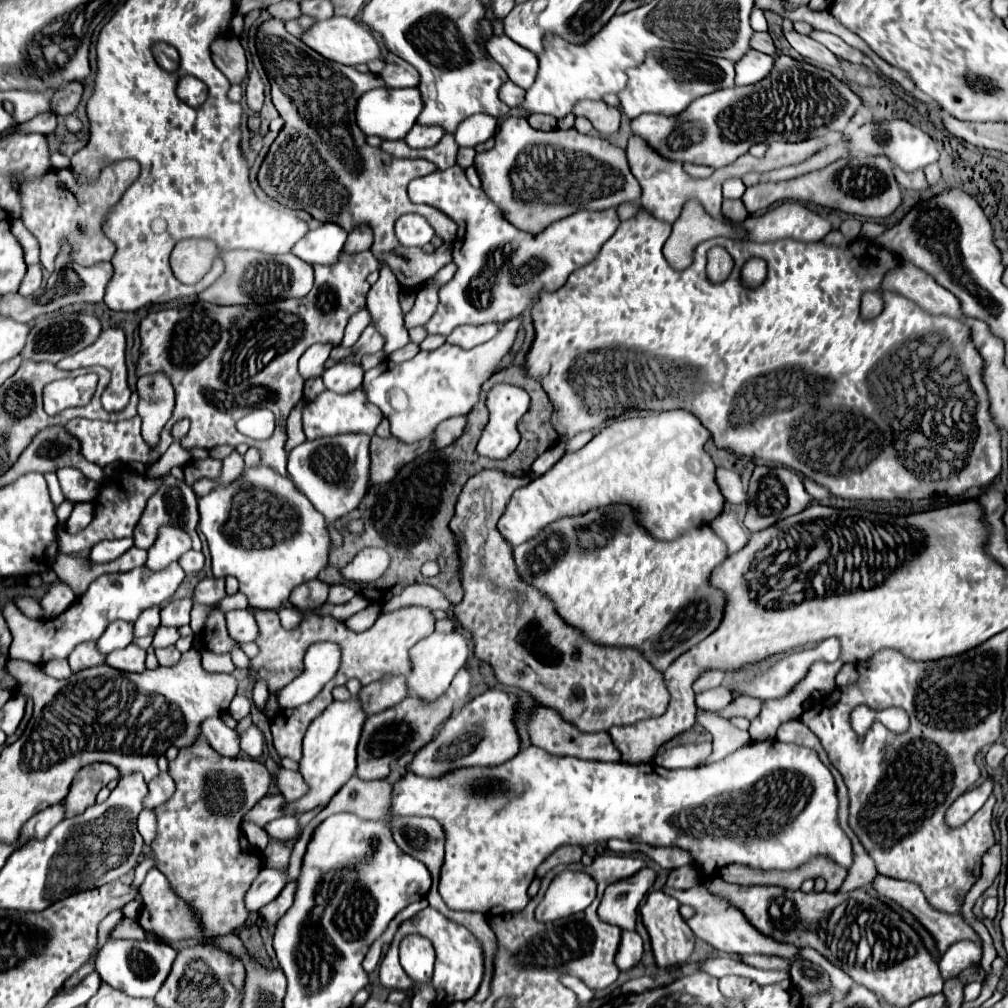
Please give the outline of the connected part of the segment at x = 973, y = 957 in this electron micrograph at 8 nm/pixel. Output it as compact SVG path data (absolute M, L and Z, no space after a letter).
M958 941L940 959L942 977L958 977L960 971L978 966L982 961L982 945L978 941Z

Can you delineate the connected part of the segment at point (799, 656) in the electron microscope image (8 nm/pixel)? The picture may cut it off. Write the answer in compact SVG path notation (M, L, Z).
M826 639L826 641L820 641L818 645L814 647L806 647L806 649L798 649L798 651L792 651L788 655L784 655L782 659L778 659L776 663L772 663L770 667L760 667L758 673L748 679L748 681L740 681L734 689L740 693L740 695L748 695L748 697L756 697L756 699L774 699L774 697L784 697L788 693L788 689L792 689L802 677L804 673L808 671L808 667L814 663L814 661L838 661L840 657L840 641L838 639Z

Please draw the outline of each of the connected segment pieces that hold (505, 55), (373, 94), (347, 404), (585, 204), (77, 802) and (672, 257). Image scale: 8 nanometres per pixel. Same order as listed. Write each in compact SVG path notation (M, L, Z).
M506 35L490 37L486 41L486 51L496 63L502 65L512 83L516 83L522 89L528 89L532 85L538 71L538 59L534 53L522 49Z
M374 89L358 99L356 121L366 135L378 135L382 139L404 139L422 113L422 95L412 89Z
M356 389L356 393L346 393L346 395L324 391L312 403L308 403L302 413L304 435L310 441L318 437L332 437L332 435L344 435L344 433L366 433L368 437L372 437L380 421L382 421L382 411L366 401L366 395L362 389Z
M510 115L510 117L502 119L502 123L494 135L494 141L496 141L496 145L490 151L476 155L474 167L480 175L484 193L500 207L504 217L522 231L540 233L540 229L546 229L554 221L560 221L582 209L600 211L600 209L618 207L628 201L638 201L640 185L634 179L634 175L630 173L626 151L616 145L610 145L604 139L582 135L576 129L538 131L538 129L530 127L526 117Z
M94 763L94 765L82 767L74 777L68 797L64 799L66 817L80 815L88 805L92 805L96 801L98 791L102 787L106 787L114 777L118 777L118 771L116 771L116 767L112 767L108 763Z
M688 201L682 211L682 229L672 229L664 245L664 257L674 269L686 269L698 243L712 237L734 237L734 233L730 225L710 217L698 201Z

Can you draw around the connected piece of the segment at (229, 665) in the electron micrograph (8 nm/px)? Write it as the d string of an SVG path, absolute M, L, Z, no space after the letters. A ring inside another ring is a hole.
M204 649L204 653L202 653L202 667L208 673L232 673L236 669L230 655L218 655L208 649Z

